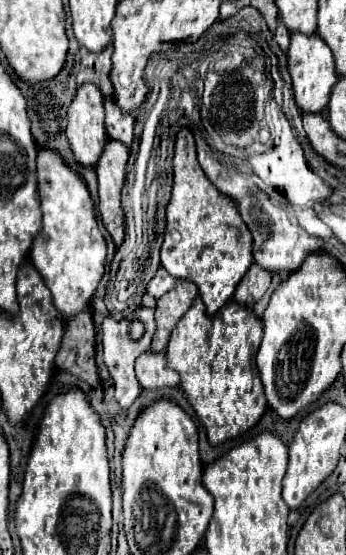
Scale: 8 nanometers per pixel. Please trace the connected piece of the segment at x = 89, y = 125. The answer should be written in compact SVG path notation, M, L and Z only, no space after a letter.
M83 83L77 87L73 103L67 111L67 139L81 165L95 165L107 143L103 125L103 95L97 85Z

